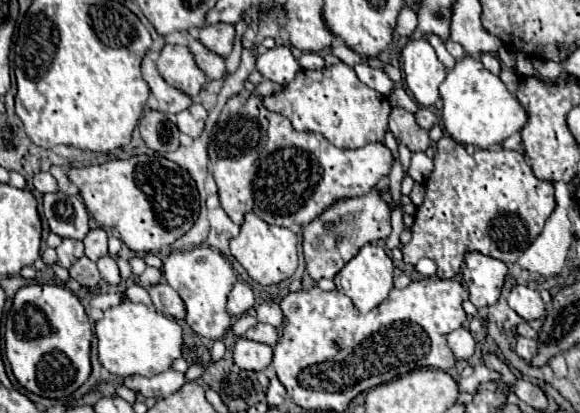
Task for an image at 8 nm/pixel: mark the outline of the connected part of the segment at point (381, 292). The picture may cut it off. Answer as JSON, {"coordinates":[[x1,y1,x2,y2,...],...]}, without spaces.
{"coordinates":[[365,245,359,249,359,253,335,275,337,291,351,297,355,307,363,313,371,311,379,303,383,303,393,289,393,259,387,255,387,251,379,245]]}

